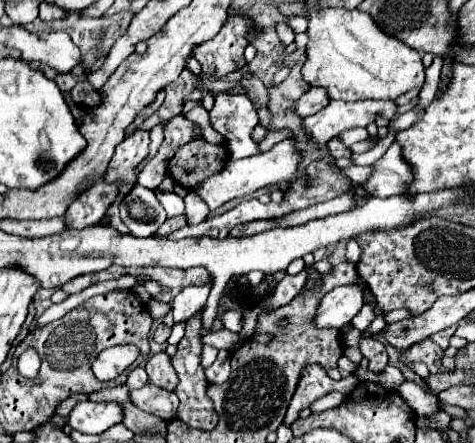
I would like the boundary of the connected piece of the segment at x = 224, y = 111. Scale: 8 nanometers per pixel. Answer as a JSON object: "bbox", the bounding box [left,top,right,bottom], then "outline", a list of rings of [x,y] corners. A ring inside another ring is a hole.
{"bbox":[210,93,258,159],"outline":[[[220,93],[210,111],[210,125],[226,137],[230,159],[242,159],[258,153],[250,133],[258,125],[258,113],[252,101],[243,94]]]}

